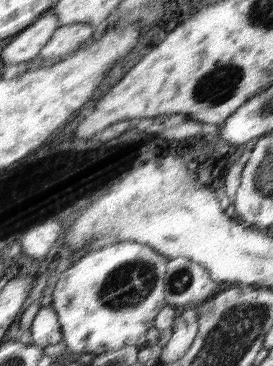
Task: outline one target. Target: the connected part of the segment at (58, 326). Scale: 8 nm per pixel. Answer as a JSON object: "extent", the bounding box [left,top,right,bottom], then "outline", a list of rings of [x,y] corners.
{"extent":[27,305,64,345],"outline":[[[53,305],[41,307],[32,327],[27,334],[30,342],[37,345],[57,345],[64,341],[64,331],[60,320],[60,315]]]}

